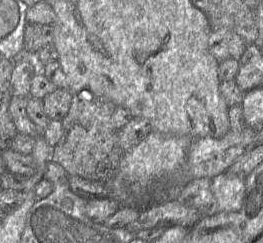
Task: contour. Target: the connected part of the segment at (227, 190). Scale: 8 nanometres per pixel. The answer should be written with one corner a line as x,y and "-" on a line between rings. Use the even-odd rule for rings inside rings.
225,171
212,178
214,203
209,212
230,212
241,208
245,196
245,176

